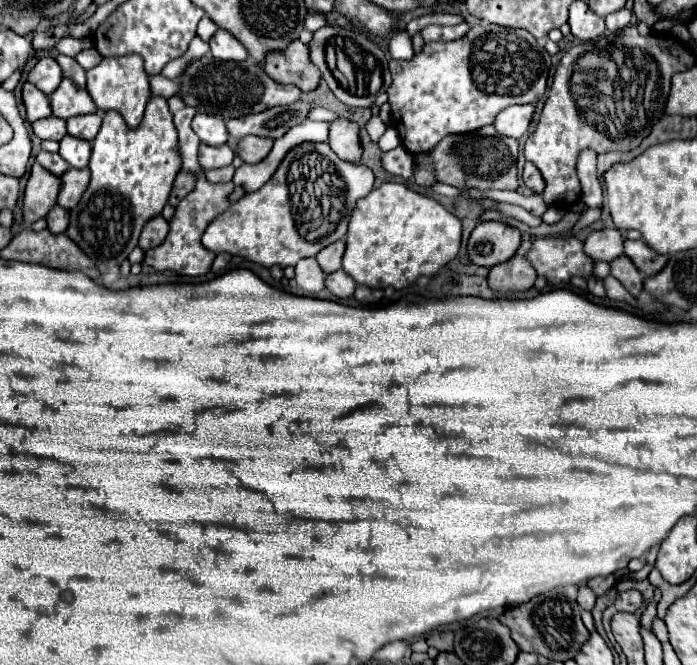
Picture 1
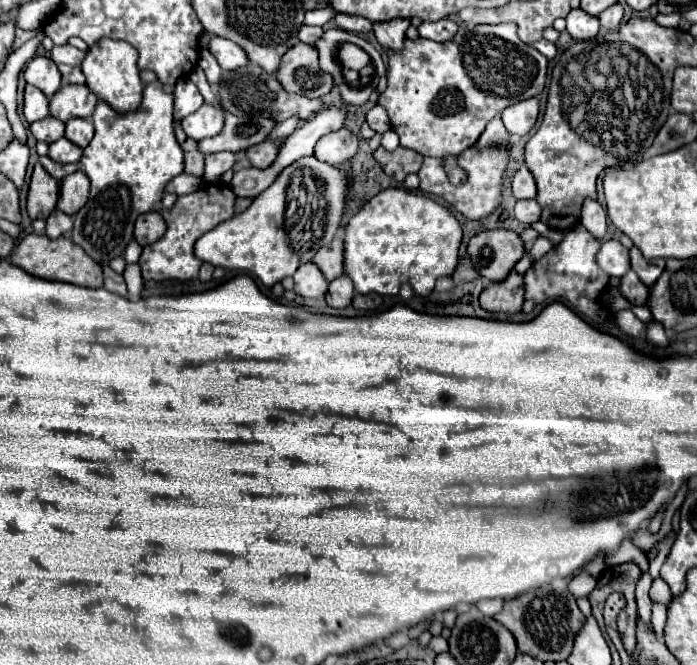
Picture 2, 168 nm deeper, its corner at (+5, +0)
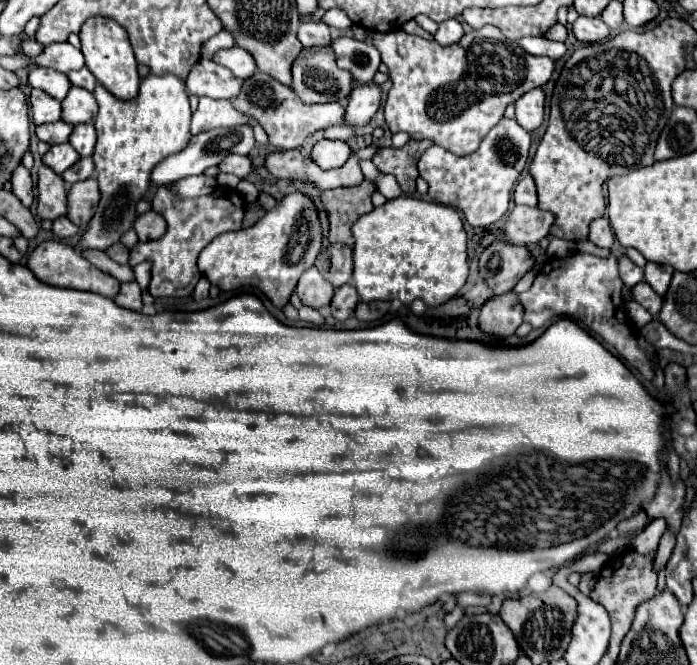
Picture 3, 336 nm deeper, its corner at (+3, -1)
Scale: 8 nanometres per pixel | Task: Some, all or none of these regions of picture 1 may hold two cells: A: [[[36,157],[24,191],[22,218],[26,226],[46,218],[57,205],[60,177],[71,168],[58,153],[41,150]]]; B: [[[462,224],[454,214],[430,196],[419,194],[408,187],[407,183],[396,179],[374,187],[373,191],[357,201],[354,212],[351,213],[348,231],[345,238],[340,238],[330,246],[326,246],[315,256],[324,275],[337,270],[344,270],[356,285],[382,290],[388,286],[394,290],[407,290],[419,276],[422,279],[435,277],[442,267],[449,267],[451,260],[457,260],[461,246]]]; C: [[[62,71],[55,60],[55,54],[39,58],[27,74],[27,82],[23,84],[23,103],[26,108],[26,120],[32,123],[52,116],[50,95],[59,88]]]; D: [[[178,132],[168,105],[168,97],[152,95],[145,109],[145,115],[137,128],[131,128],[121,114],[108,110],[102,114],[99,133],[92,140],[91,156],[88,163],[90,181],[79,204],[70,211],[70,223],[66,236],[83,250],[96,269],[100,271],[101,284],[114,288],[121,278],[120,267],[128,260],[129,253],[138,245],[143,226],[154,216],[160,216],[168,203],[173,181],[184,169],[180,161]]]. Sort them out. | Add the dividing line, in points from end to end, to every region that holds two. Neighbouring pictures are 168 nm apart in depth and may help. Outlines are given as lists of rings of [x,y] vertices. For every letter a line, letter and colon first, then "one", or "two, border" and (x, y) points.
A: two, border (36, 160), (40, 165), (59, 177)
B: two, border (345, 238), (345, 247), (341, 258), (342, 268)
C: two, border (27, 81), (30, 81), (49, 97)
D: one

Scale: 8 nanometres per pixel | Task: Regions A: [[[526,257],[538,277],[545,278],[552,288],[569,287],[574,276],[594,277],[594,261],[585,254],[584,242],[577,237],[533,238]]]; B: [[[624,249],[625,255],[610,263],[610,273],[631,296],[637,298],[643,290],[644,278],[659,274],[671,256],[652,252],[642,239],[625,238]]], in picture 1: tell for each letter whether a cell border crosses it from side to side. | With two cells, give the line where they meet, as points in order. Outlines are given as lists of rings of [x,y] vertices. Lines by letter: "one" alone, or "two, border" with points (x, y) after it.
A: one
B: two, border (625, 255), (635, 266), (646, 276)

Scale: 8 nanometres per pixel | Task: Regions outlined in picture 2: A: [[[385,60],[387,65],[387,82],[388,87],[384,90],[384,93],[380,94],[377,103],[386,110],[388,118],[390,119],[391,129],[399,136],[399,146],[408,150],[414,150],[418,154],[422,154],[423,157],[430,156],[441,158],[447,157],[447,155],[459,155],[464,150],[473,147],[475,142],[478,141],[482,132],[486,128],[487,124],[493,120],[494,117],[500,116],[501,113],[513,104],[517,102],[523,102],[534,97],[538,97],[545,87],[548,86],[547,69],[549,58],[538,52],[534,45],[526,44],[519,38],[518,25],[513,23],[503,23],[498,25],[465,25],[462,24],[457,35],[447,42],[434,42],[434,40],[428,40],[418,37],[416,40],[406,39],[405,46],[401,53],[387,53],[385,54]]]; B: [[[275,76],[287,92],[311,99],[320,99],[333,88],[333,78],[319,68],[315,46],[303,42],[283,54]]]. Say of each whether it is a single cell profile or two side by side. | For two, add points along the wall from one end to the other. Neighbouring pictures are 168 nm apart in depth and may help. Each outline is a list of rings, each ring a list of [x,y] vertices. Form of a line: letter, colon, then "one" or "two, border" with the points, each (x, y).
A: one
B: one

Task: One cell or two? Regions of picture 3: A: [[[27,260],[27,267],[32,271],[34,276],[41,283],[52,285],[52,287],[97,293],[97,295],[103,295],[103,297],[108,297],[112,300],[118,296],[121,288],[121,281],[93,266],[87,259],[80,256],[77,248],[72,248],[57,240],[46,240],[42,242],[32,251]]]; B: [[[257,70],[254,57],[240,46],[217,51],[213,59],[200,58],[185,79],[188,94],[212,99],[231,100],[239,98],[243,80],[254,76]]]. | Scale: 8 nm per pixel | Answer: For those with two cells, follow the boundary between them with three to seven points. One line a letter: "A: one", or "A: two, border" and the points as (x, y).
A: one
B: two, border (212, 60), (221, 66), (225, 66), (242, 80)

